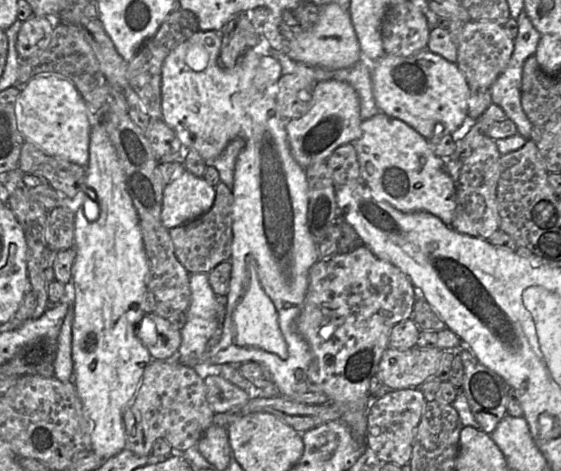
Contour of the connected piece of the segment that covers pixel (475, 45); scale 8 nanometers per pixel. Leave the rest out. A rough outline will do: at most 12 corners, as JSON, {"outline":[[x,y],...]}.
{"outline":[[470,20],[457,46],[469,87],[491,89],[514,40],[504,26]]}

